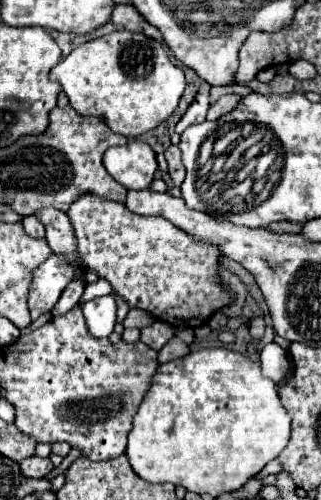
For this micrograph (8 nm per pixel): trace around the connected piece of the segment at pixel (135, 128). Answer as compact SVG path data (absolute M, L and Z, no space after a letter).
M114 31L82 43L50 71L50 79L62 85L78 113L98 117L114 133L126 137L138 137L166 121L178 107L186 87L184 71L170 61L166 47L132 31Z

